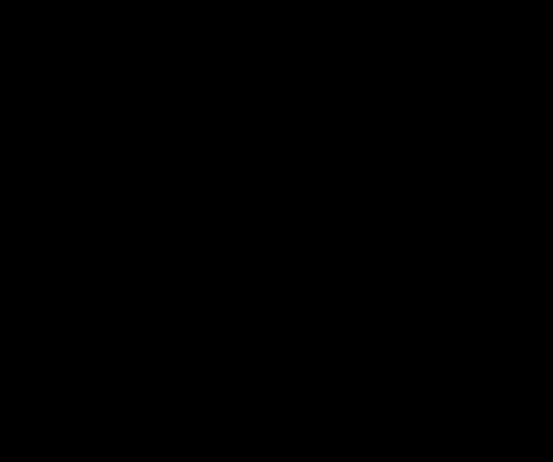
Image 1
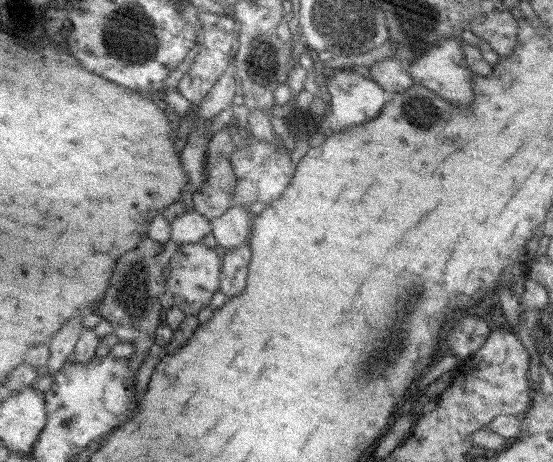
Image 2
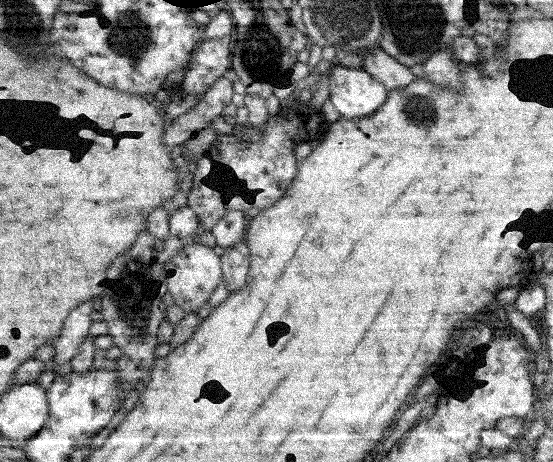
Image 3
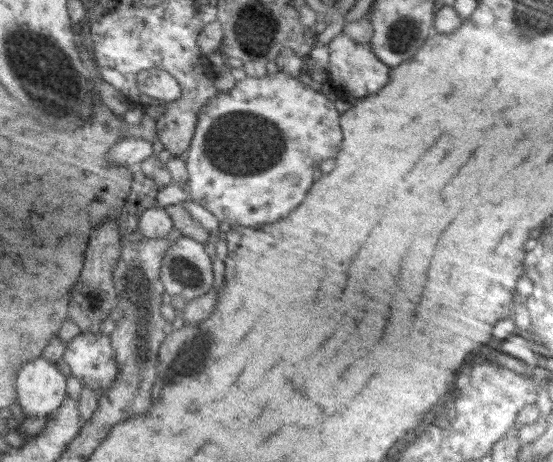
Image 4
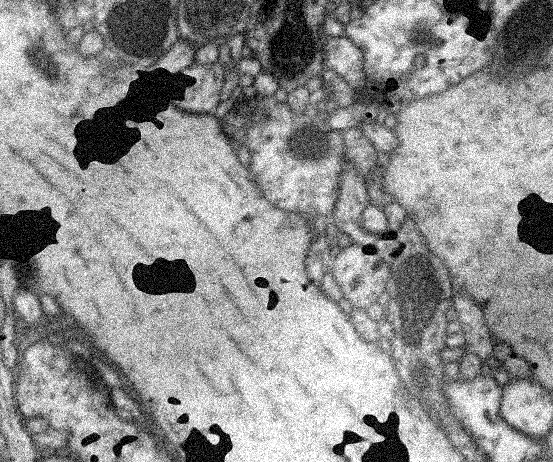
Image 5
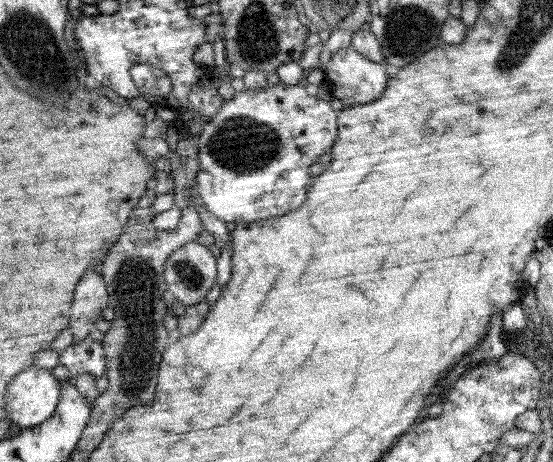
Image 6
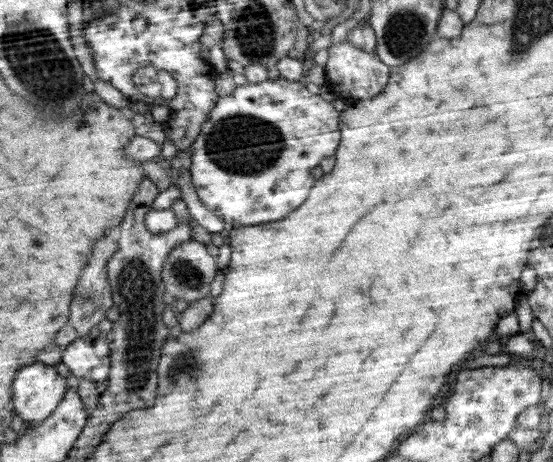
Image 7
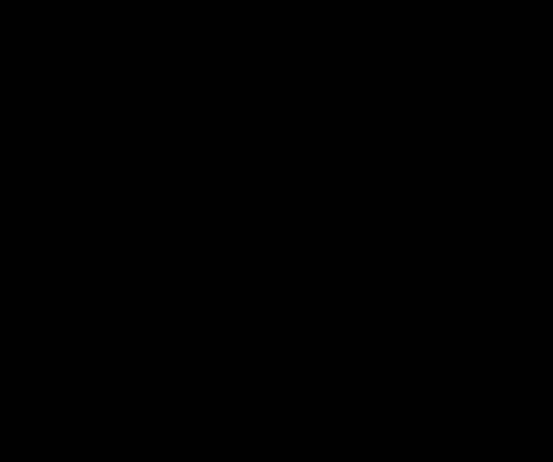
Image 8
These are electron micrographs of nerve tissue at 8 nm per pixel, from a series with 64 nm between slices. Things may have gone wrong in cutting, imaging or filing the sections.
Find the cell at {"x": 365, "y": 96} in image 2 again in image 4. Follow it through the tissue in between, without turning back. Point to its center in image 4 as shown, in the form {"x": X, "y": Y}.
{"x": 354, "y": 72}

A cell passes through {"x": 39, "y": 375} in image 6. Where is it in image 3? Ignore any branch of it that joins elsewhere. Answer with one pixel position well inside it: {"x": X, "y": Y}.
{"x": 24, "y": 409}

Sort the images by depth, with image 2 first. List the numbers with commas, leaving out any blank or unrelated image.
2, 3, 5, 6, 7, 4

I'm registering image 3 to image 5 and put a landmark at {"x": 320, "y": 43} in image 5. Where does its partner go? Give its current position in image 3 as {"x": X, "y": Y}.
{"x": 232, "y": 43}

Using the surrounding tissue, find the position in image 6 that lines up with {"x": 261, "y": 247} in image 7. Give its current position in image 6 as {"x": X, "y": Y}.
{"x": 261, "y": 247}

